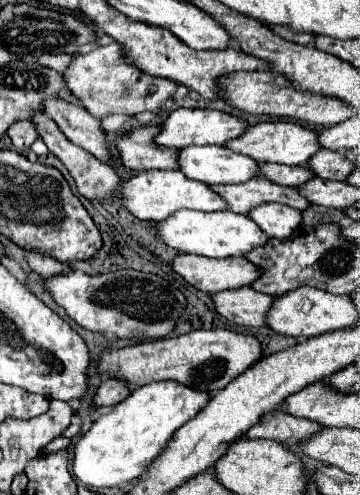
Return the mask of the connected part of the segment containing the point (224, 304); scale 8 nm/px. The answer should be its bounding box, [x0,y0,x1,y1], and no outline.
[213,287,277,327]

